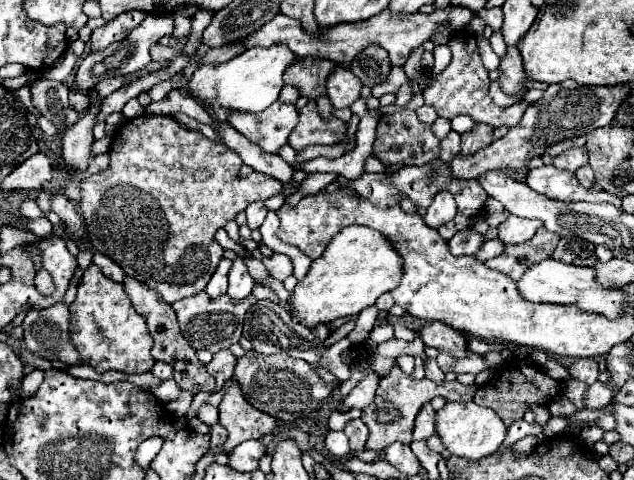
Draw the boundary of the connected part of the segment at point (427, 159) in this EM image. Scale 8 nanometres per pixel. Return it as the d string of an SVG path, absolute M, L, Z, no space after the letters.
M402 109L390 115L382 115L376 127L376 141L374 141L374 157L388 167L396 165L426 165L440 157L440 139L432 133L432 125L426 125L418 119L416 111Z

